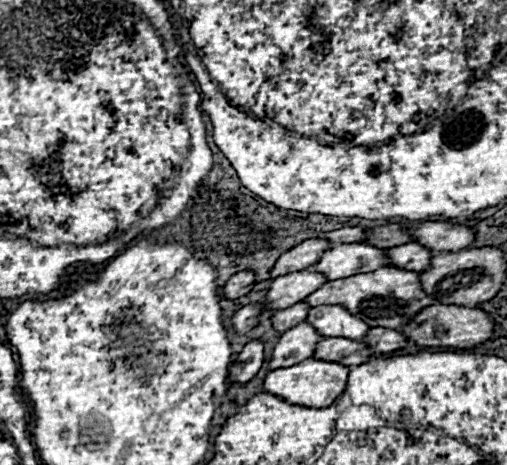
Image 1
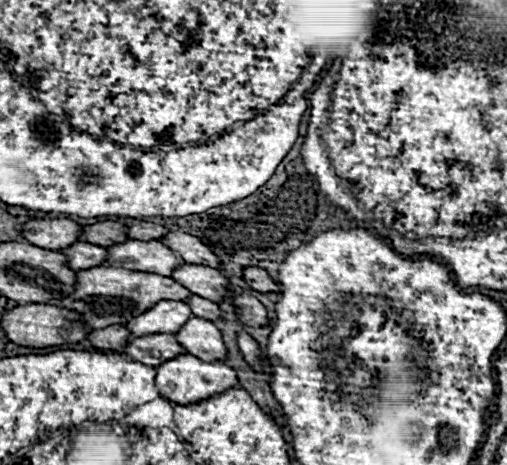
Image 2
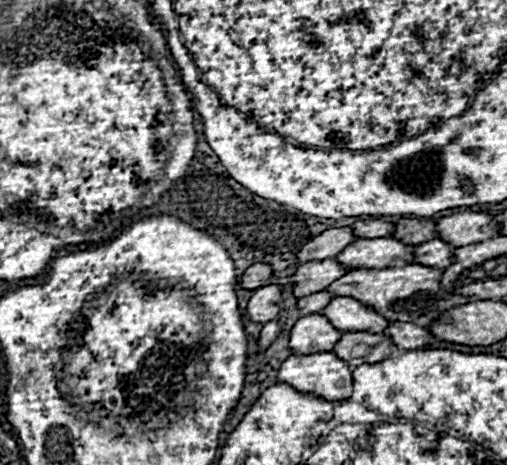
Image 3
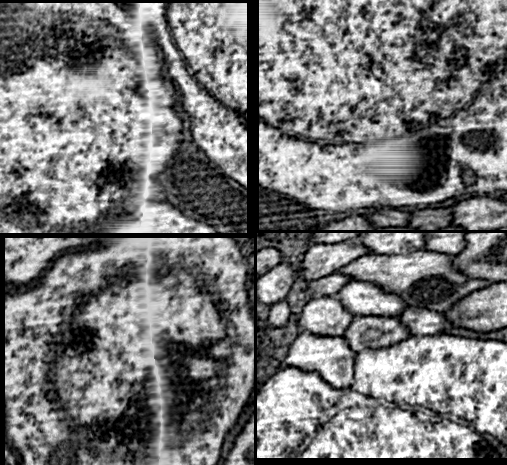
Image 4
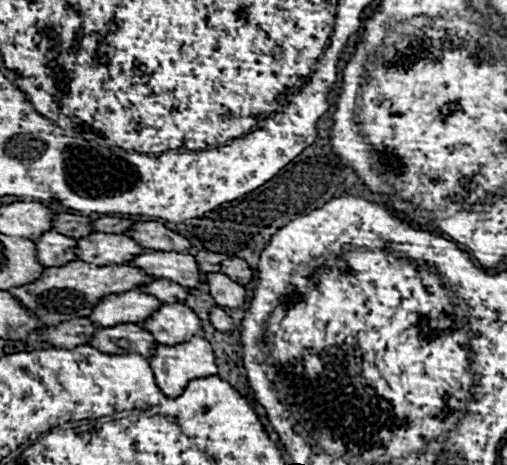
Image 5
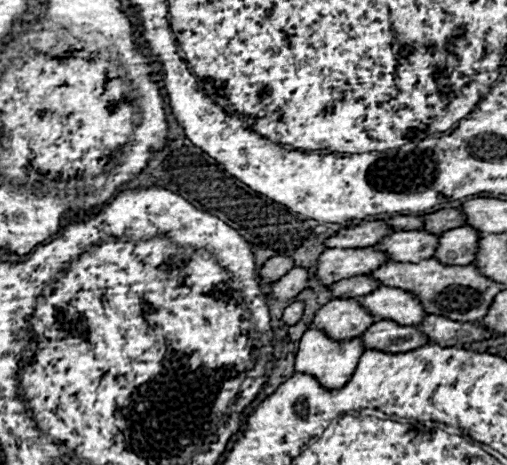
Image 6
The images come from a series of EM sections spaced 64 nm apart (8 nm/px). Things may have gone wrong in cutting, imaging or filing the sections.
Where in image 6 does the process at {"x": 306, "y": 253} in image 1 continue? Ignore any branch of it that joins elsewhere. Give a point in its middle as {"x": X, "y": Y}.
{"x": 364, "y": 235}

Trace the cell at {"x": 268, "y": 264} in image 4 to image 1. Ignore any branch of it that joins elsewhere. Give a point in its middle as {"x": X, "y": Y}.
{"x": 238, "y": 286}

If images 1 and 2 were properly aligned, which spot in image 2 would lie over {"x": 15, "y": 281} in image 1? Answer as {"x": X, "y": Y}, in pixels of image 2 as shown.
{"x": 491, "y": 281}

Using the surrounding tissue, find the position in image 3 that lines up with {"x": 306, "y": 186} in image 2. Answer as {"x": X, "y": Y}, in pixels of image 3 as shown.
{"x": 200, "y": 186}

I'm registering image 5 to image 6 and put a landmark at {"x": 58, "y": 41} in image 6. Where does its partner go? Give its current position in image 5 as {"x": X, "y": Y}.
{"x": 448, "y": 41}

